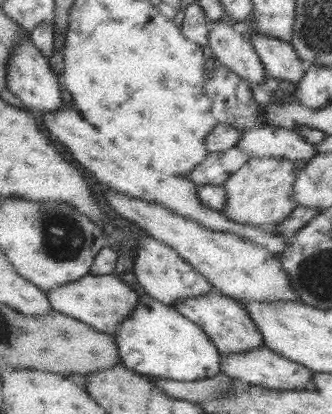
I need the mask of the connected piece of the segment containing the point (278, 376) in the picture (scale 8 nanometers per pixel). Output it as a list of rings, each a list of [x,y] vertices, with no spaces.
[[[257,346],[251,350],[243,350],[239,354],[223,354],[219,360],[219,372],[248,385],[261,386],[273,390],[305,390],[310,389],[309,382],[313,371],[297,364],[281,355]]]

